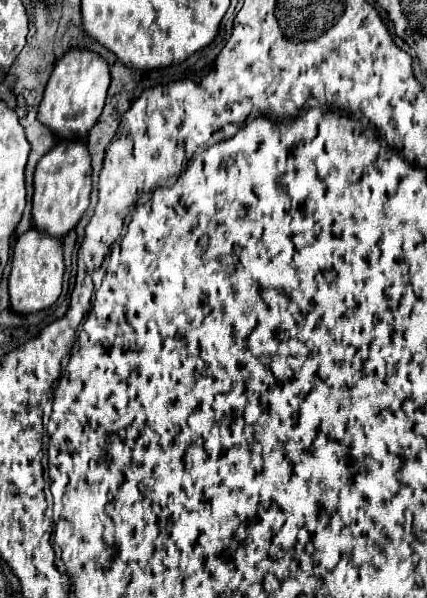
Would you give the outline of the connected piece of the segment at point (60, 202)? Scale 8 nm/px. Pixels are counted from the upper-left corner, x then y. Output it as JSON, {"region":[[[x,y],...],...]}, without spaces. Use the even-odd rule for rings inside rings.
{"region":[[[60,140],[44,160],[36,166],[34,172],[34,202],[32,202],[32,220],[36,230],[62,240],[70,230],[76,228],[82,214],[88,210],[92,192],[92,168],[90,156],[84,142]]]}

